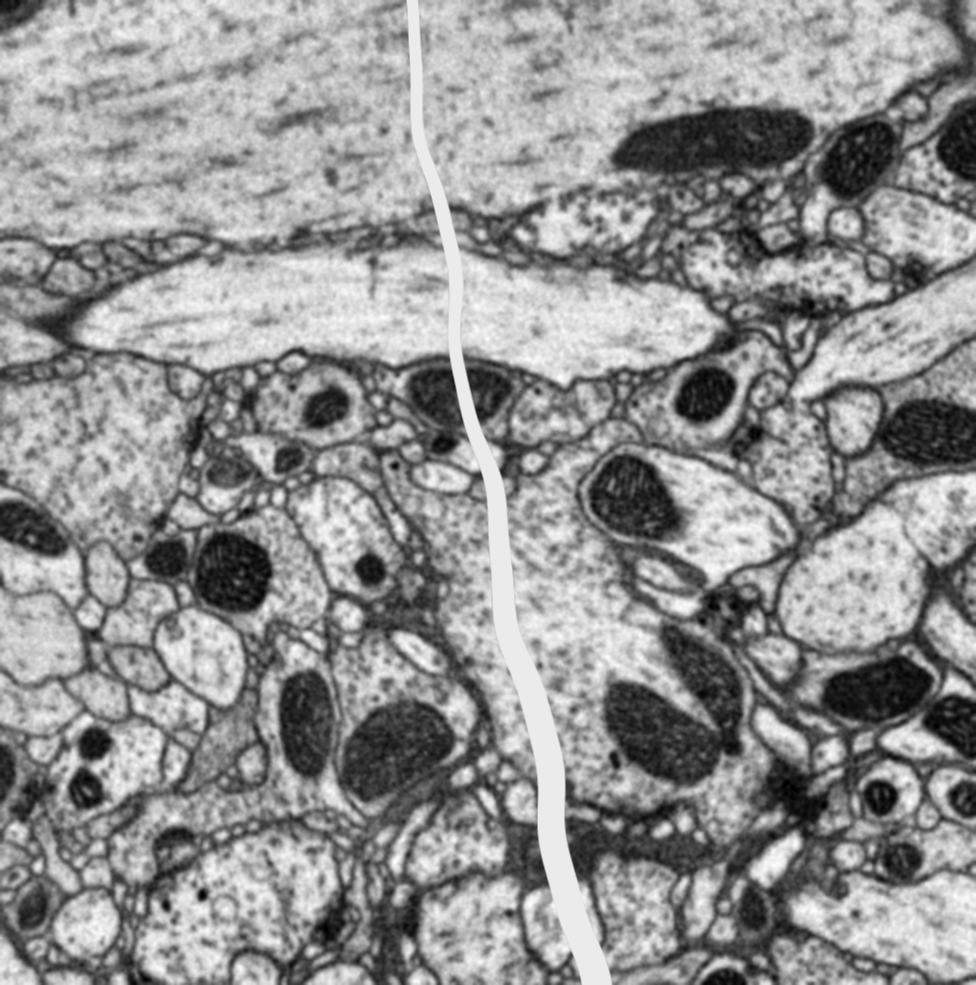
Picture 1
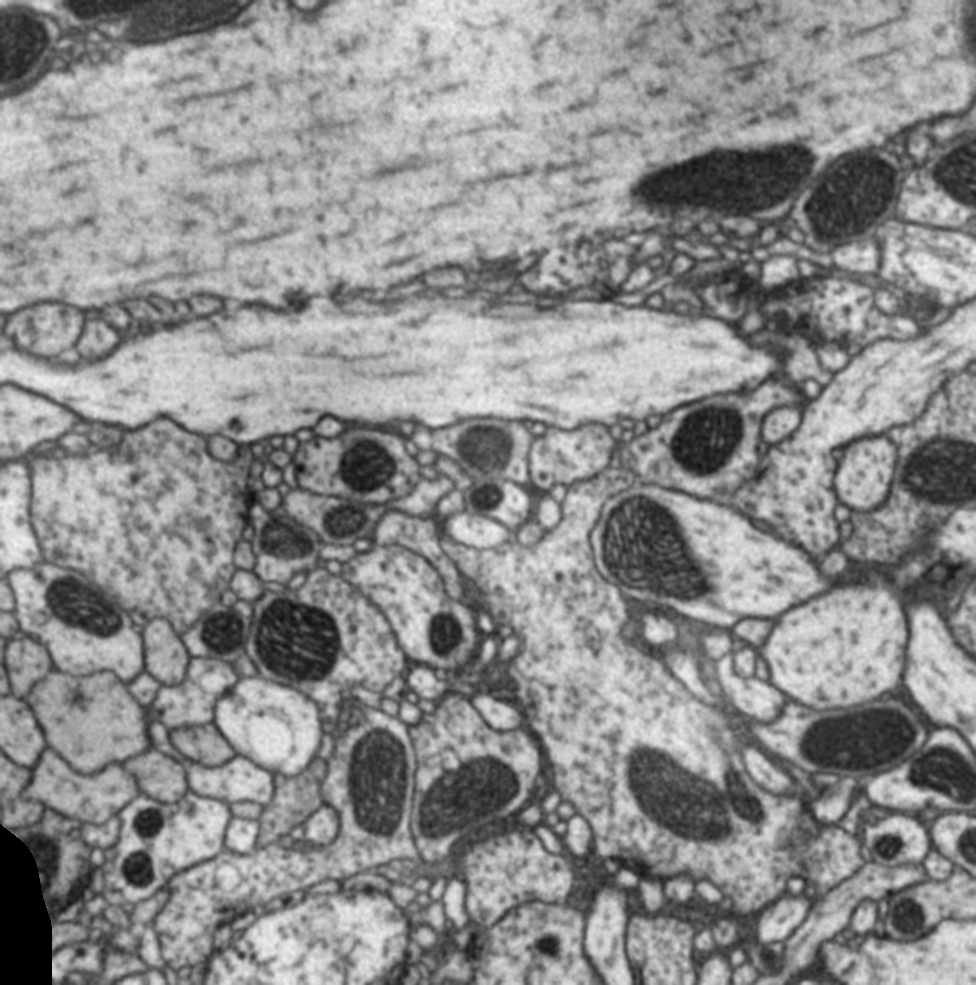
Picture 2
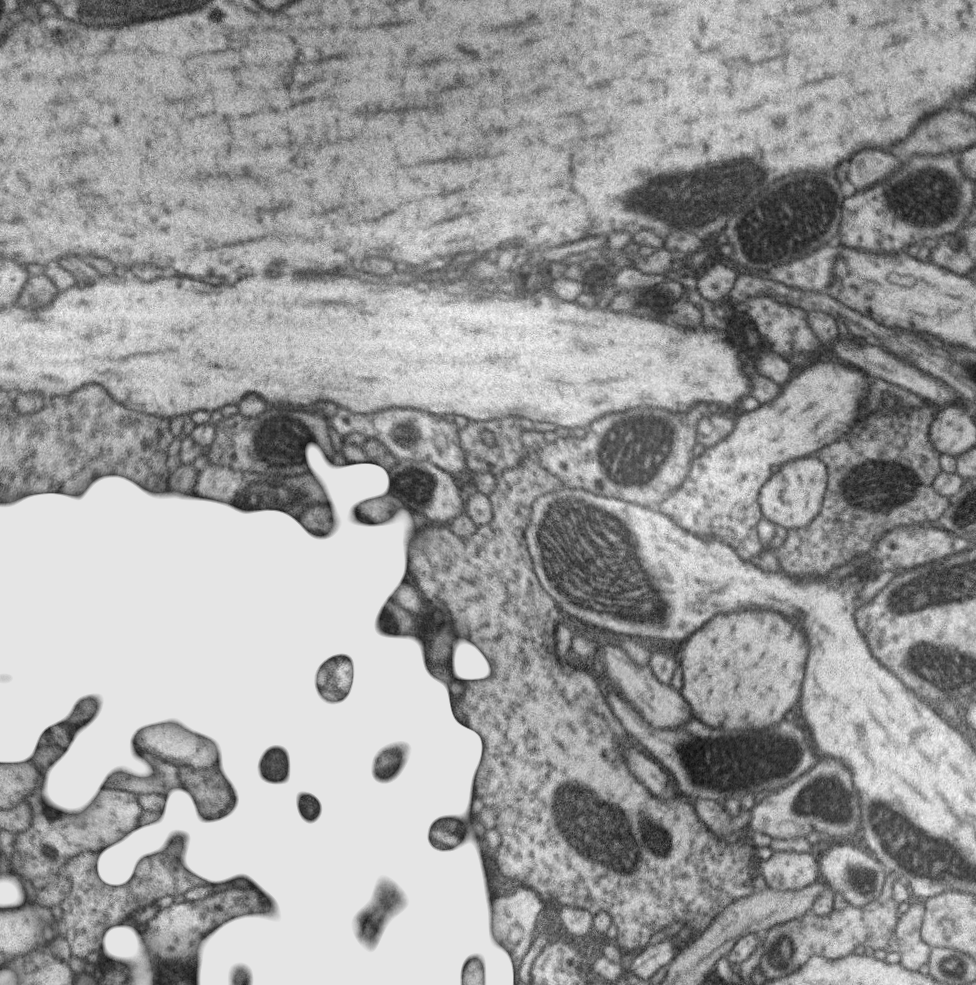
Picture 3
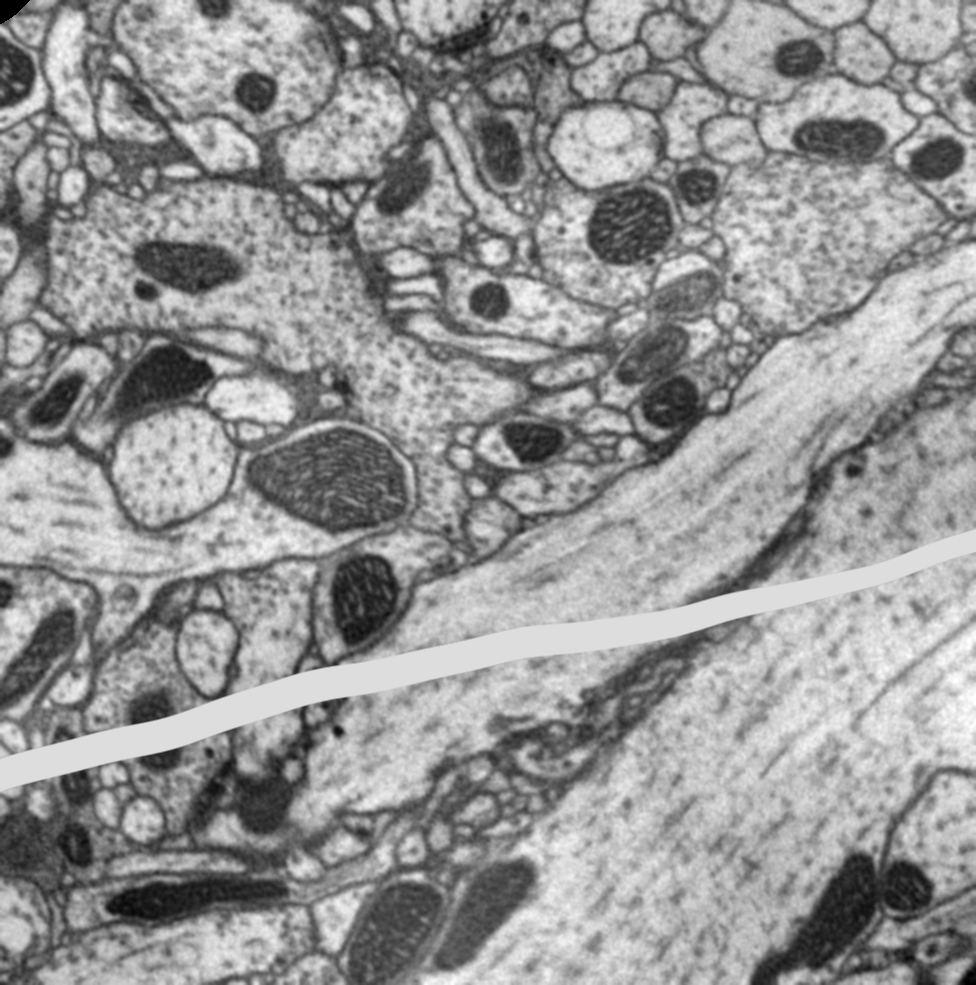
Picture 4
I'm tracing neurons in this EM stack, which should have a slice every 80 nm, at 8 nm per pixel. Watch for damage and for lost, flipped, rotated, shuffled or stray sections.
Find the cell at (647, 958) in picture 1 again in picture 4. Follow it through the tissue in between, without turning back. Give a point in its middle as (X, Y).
(124, 114)

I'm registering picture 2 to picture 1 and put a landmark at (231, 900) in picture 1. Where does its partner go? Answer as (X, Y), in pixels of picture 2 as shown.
(291, 959)

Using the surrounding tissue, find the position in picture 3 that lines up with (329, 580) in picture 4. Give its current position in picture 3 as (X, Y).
(655, 483)

